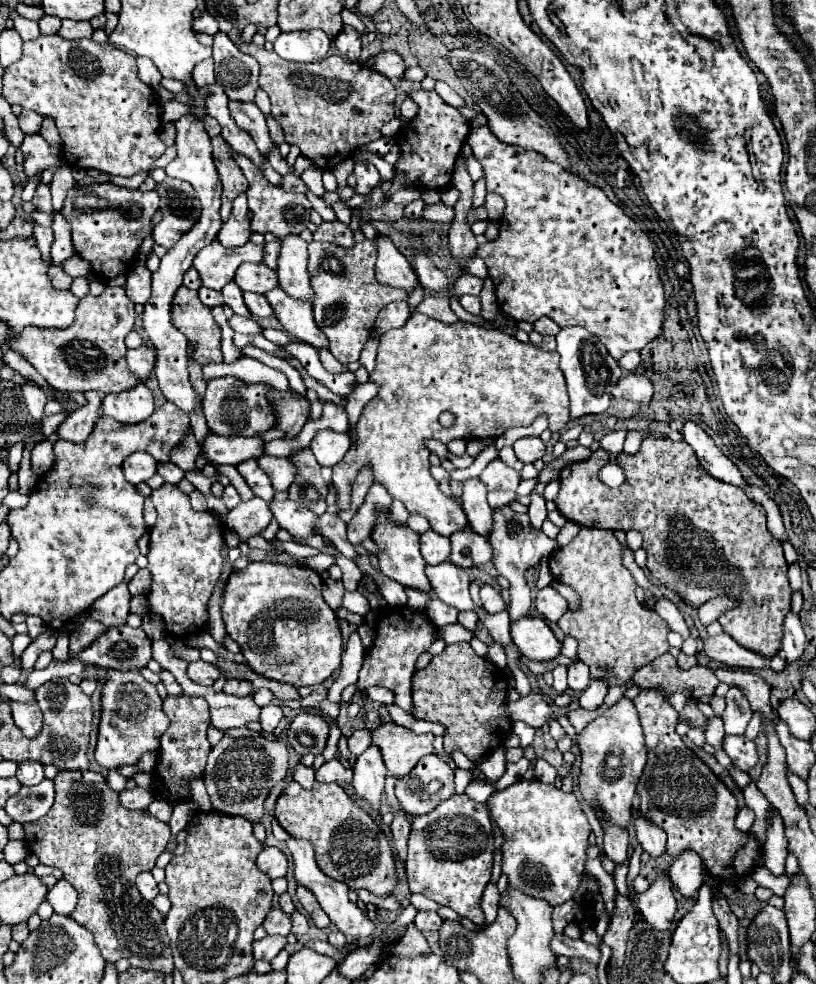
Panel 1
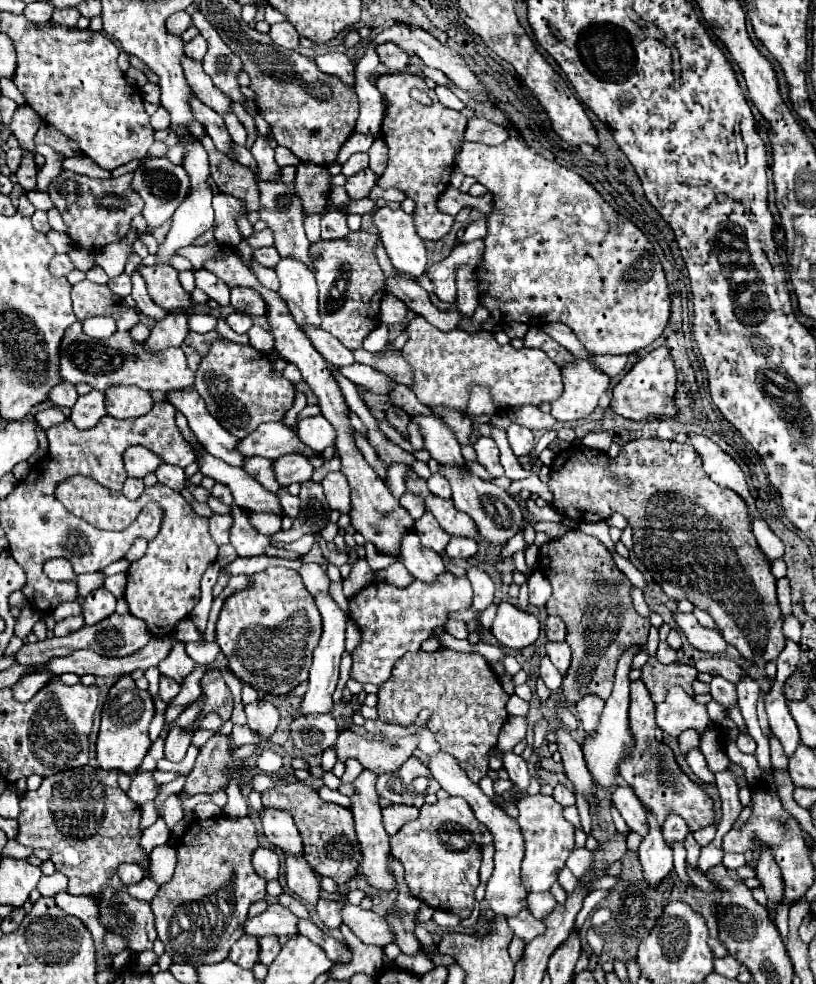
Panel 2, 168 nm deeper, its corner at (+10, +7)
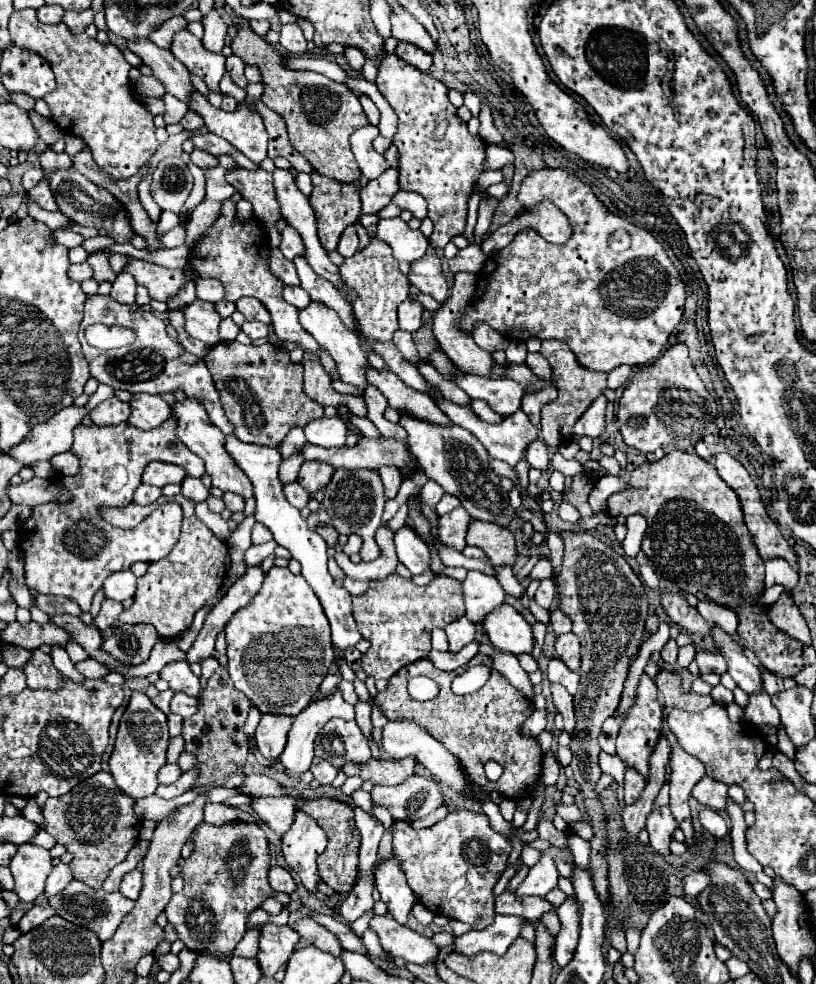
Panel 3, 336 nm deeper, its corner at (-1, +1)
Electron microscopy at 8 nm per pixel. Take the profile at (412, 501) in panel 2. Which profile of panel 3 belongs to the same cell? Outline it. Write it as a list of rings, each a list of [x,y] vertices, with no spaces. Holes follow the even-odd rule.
[[[427,481],[423,487],[421,487],[421,499],[423,499],[423,503],[427,503],[427,505],[431,505],[431,507],[435,507],[435,503],[443,497],[443,487],[441,485],[437,485],[435,481]]]

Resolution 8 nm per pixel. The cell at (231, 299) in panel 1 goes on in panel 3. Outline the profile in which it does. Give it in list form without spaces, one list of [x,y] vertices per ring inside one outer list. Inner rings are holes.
[[[199,277],[199,279],[195,279],[195,287],[197,287],[197,299],[201,299],[201,301],[217,303],[225,295],[223,285],[217,279],[203,279],[203,277]]]

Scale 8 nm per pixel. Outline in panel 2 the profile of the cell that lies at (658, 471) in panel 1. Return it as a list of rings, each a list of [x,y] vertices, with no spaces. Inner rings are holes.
[[[634,439],[622,445],[616,459],[610,459],[606,453],[596,449],[572,445],[556,455],[550,467],[548,487],[554,495],[552,507],[570,521],[598,523],[606,521],[614,513],[622,513],[634,531],[636,557],[670,599],[688,599],[698,609],[710,613],[722,637],[734,645],[744,659],[756,665],[776,661],[778,653],[784,649],[782,613],[776,601],[776,577],[772,575],[770,563],[754,539],[746,503],[738,497],[738,493],[720,487],[706,477],[702,459],[690,443]],[[614,475],[626,475],[630,485],[618,483]],[[734,553],[740,569],[734,569]]]

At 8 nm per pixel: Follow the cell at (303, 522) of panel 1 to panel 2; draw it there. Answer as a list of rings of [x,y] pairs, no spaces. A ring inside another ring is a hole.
[[[200,451],[198,465],[204,475],[230,487],[234,495],[234,503],[238,507],[254,511],[254,513],[274,513],[274,515],[284,513],[280,505],[280,497],[276,493],[262,489],[262,485],[256,479],[248,477],[248,473],[242,473],[240,467],[226,465],[224,461],[218,461],[216,457],[210,457],[210,453],[206,451]]]

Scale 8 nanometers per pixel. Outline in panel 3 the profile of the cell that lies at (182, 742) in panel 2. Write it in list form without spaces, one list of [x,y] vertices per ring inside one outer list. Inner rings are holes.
[[[167,763],[159,769],[159,785],[171,785],[171,783],[175,783],[177,779],[179,779],[181,775],[181,769],[179,769],[179,765],[177,763]]]

